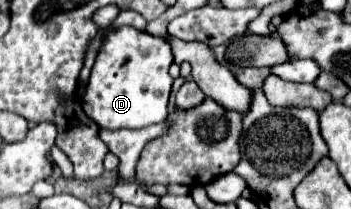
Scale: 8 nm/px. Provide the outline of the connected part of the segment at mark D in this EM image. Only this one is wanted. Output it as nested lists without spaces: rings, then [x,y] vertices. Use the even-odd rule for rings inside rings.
[[[128,25],[110,31],[98,51],[86,91],[82,95],[84,113],[100,127],[110,129],[140,129],[166,121],[170,87],[174,81],[168,73],[170,65],[172,47],[168,37],[154,37],[146,31],[138,31]]]

